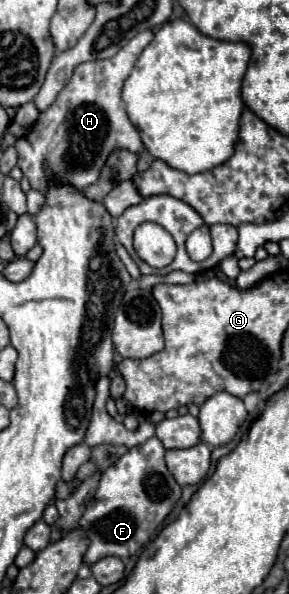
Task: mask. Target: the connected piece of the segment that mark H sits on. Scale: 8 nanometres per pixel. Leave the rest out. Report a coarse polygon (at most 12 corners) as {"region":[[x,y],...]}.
{"region":[[152,41],[78,65],[16,141],[18,167],[46,191],[84,191],[114,149],[144,151],[120,93]]}

